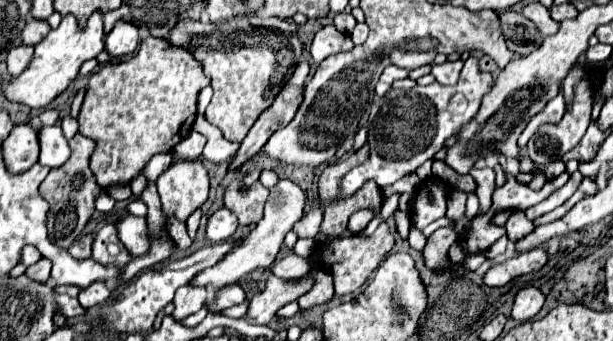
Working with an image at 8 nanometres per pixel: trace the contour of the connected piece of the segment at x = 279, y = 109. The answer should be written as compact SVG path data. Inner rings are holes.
M301 61L297 65L295 73L291 75L291 79L277 93L277 97L271 103L271 107L267 107L263 111L263 115L257 119L257 123L251 127L251 131L243 139L241 149L239 149L237 159L233 161L231 169L243 165L249 157L259 153L261 147L267 143L267 139L277 129L283 129L285 125L289 125L289 121L295 117L295 113L297 113L297 109L299 109L299 105L303 101L303 87L305 87L307 75L309 75L309 63Z

